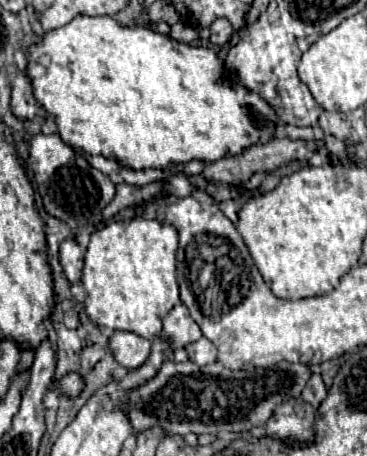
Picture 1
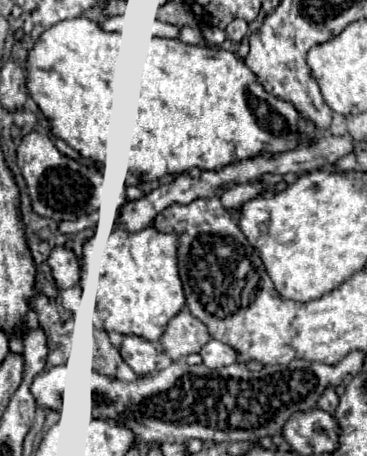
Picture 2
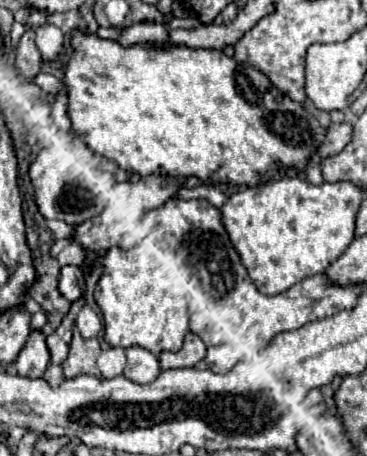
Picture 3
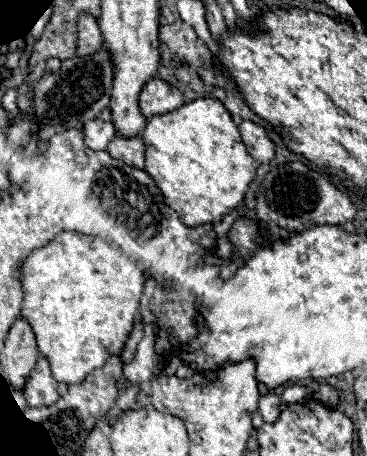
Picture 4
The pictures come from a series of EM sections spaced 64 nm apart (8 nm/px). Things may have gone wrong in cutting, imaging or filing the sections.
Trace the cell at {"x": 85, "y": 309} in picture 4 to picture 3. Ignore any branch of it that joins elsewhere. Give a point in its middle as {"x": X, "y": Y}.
{"x": 288, "y": 230}

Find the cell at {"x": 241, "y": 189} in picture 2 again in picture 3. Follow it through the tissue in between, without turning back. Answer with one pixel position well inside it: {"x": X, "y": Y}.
{"x": 212, "y": 194}

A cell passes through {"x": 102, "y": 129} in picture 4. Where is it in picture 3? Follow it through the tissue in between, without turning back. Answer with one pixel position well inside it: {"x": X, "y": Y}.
{"x": 222, "y": 359}

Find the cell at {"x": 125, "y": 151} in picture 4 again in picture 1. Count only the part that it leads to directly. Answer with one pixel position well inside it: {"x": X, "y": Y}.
{"x": 180, "y": 330}

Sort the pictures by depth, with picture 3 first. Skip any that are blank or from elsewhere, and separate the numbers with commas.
3, 2, 1, 4

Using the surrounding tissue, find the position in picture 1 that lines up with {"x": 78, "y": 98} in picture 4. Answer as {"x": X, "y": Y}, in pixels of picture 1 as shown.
{"x": 193, "y": 390}

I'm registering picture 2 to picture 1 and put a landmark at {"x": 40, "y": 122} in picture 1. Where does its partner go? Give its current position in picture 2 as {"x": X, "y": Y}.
{"x": 27, "y": 120}

